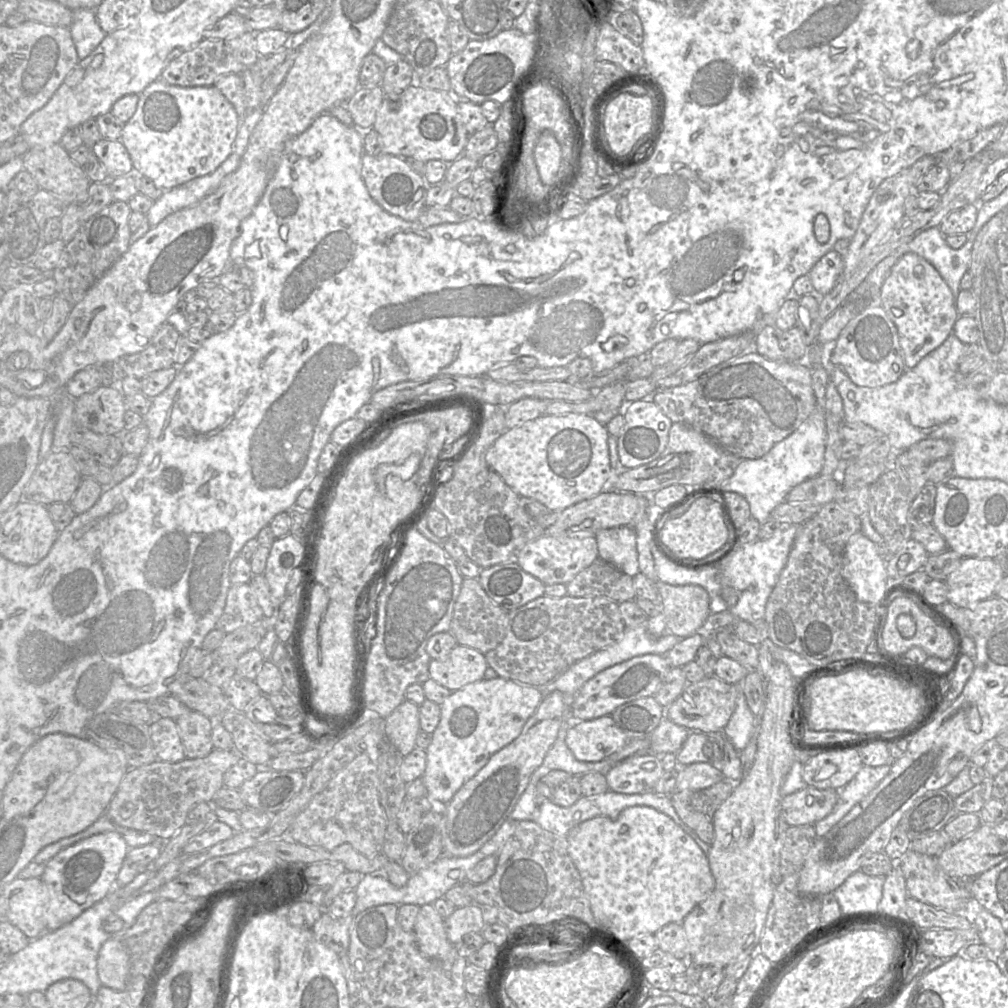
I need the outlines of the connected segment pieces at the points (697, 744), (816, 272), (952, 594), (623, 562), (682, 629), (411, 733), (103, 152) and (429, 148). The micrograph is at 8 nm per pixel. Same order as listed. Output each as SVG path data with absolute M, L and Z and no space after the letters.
M690 731L686 741L676 753L677 765L686 766L696 762L712 763L716 759L709 759L703 753L703 746L709 741L715 741L719 746L724 747L725 736L722 732L703 733L701 731Z
M833 249L822 256L809 272L814 287L813 294L823 296L830 292L837 283L843 266L843 256Z
M963 558L959 567L944 580L948 589L947 602L960 608L973 607L995 596L996 587L1004 576L1002 568L995 559Z
M631 526L602 529L595 534L599 558L631 577L640 573L636 532Z
M655 582L666 620L666 631L686 638L696 633L710 614L710 598L699 585L670 585Z
M405 700L383 720L383 729L391 744L402 756L416 748L416 738L421 731L419 706Z
M101 138L91 149L106 168L109 179L133 174L129 153L120 140L112 141Z
M414 80L397 101L385 98L372 126L381 140L384 154L412 157L423 162L432 159L451 163L463 154L468 133L458 112L458 101L450 91L430 89Z

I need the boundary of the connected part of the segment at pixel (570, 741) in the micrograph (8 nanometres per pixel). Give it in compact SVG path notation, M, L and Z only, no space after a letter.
M611 715L591 720L573 721L566 734L566 745L574 757L583 762L599 762L622 749L628 742L628 736L616 725Z

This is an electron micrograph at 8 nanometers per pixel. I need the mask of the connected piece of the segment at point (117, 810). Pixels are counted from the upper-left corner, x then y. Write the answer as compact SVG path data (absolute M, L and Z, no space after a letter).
M214 749L203 758L185 758L176 763L156 761L138 768L128 769L104 815L107 815L109 820L116 825L168 840L185 825L186 816L194 805L201 802L211 803L215 793L223 787L224 773L240 758L240 755L234 750Z

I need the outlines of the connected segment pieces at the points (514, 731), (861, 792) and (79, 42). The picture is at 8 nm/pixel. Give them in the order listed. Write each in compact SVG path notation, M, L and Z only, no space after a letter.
M499 676L489 680L482 679L453 691L440 705L441 718L426 749L426 768L421 776L427 789L426 797L444 808L456 792L487 764L494 753L520 735L543 698L540 688Z
M864 765L855 777L839 790L839 801L834 810L814 824L818 837L824 836L857 803L867 796L890 772L891 765Z
M76 9L69 27L79 61L86 58L105 38L96 19L95 10Z

